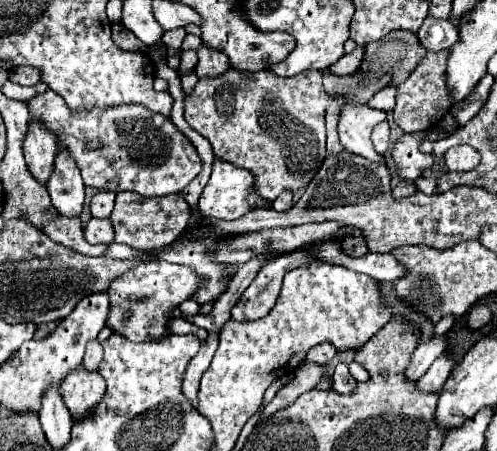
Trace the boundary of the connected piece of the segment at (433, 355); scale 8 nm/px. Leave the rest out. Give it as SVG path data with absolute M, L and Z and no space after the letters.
M432 338L432 340L424 342L422 346L418 346L414 350L412 358L410 358L410 364L408 364L406 372L404 372L406 380L408 382L420 380L420 376L426 374L426 370L430 368L430 364L444 352L444 348L446 348L444 338Z

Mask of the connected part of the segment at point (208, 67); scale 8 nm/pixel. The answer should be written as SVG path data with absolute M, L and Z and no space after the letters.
M202 46L198 50L198 64L196 64L196 76L198 78L210 78L210 76L220 76L222 72L226 72L230 68L228 58L222 52L210 50L206 46Z

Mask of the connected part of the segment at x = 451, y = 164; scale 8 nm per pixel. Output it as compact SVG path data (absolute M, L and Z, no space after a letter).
M452 146L444 154L450 172L468 172L480 164L480 154L470 146Z

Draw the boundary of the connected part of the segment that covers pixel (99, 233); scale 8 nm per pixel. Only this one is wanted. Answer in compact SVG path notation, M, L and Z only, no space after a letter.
M90 218L84 226L84 238L90 244L110 244L114 240L112 222L108 218Z

